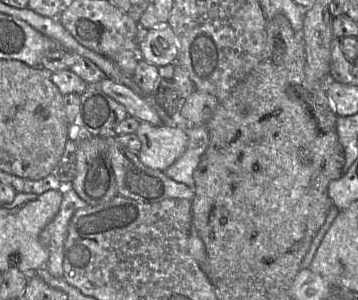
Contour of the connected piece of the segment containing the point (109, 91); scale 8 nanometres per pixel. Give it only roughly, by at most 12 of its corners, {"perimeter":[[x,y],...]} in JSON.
{"perimeter":[[105,78],[95,87],[126,109],[129,116],[163,125],[144,96]]}

